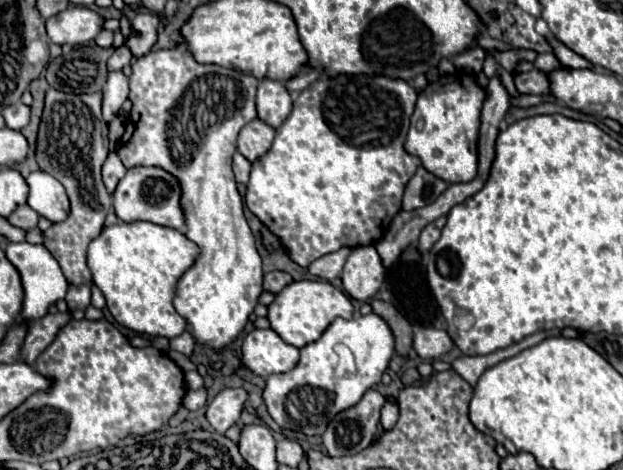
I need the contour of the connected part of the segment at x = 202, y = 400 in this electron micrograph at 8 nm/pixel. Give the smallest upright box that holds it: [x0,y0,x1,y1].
[184,387,207,411]

